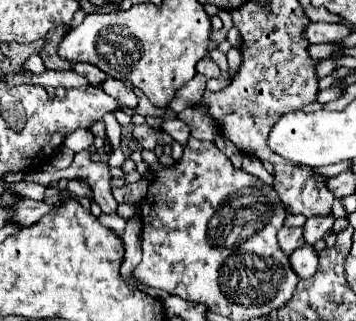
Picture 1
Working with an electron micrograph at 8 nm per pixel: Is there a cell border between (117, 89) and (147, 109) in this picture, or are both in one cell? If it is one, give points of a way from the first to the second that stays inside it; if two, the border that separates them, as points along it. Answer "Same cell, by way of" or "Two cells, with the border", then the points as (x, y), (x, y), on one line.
Two cells, with the border (121, 107), (125, 106), (129, 108), (136, 108), (138, 106), (139, 100), (139, 95), (137, 91)

